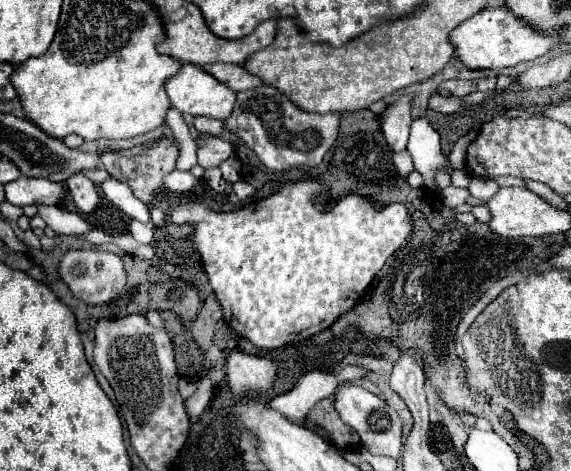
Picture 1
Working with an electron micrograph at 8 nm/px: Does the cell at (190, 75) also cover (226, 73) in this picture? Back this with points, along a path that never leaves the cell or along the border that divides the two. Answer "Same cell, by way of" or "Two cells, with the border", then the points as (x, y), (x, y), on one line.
Two cells, with the border (203, 67), (203, 70), (214, 76), (214, 79), (219, 80), (226, 87), (232, 88), (237, 92)

